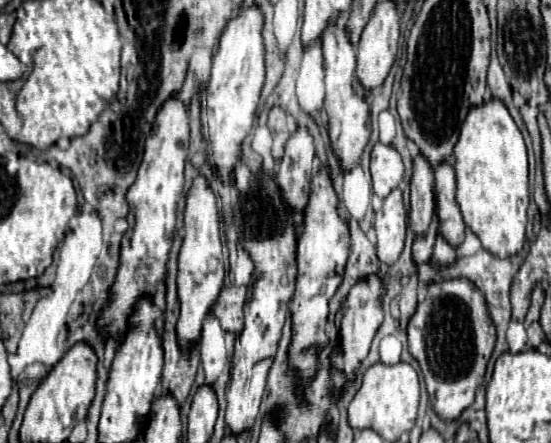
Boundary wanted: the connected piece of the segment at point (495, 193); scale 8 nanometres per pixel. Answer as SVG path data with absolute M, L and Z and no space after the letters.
M491 97L483 105L473 105L467 119L461 125L459 143L455 145L455 173L457 173L457 203L461 207L467 227L481 239L483 247L497 257L509 257L523 249L525 243L525 223L529 205L529 169L527 169L527 149L519 127L507 113L507 107L497 97Z

